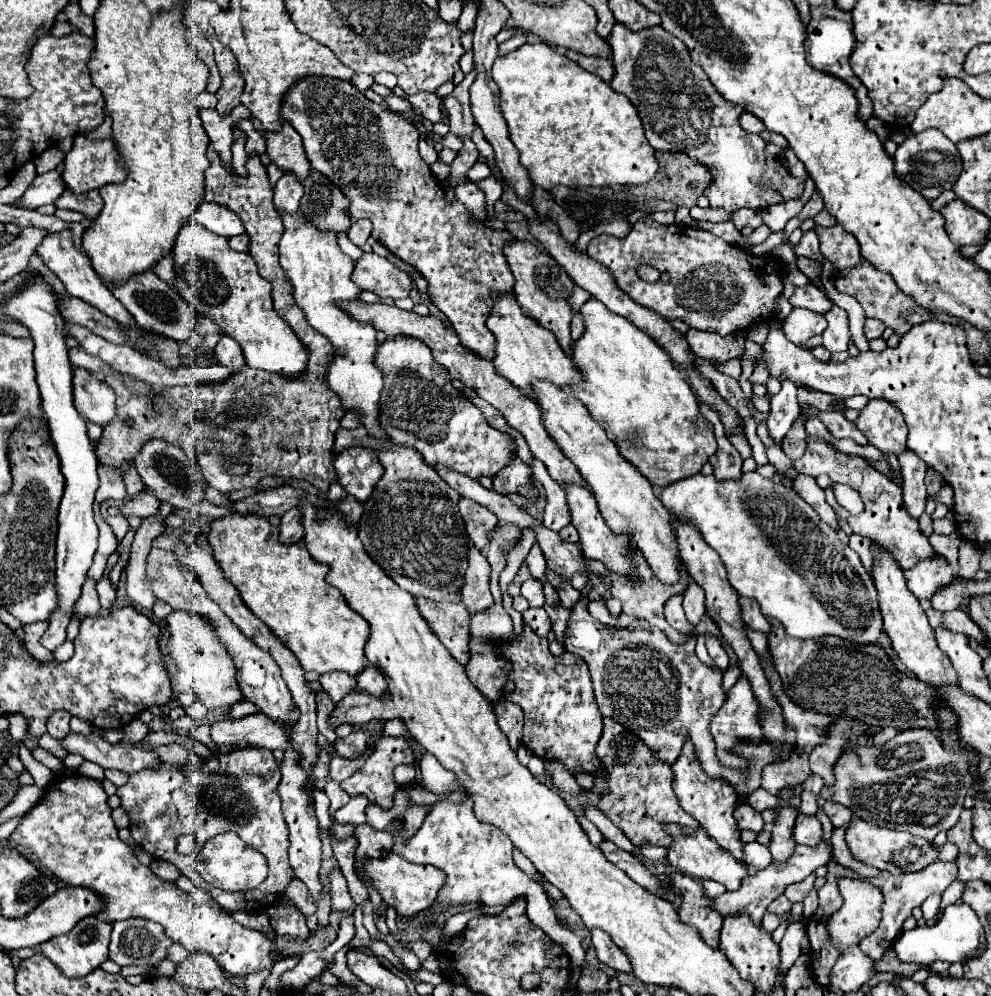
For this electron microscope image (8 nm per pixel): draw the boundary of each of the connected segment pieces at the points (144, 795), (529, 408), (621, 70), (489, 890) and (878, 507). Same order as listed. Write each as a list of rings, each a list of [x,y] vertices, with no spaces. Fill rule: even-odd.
[[[245,748],[227,754],[213,750],[211,756],[201,758],[197,762],[173,766],[159,760],[159,764],[153,768],[133,772],[129,774],[127,784],[117,788],[117,796],[121,798],[121,808],[131,818],[129,830],[135,844],[157,860],[177,864],[183,874],[187,874],[195,882],[195,886],[201,886],[211,892],[217,904],[221,904],[221,908],[225,908],[229,914],[235,914],[239,910],[251,912],[259,908],[261,902],[265,906],[277,902],[289,882],[295,878],[287,856],[289,832],[281,816],[281,800],[277,796],[279,780],[279,764],[273,758],[273,752],[267,748]],[[133,808],[137,808],[135,816]],[[233,826],[235,832],[249,846],[255,846],[259,852],[263,852],[269,862],[269,876],[259,888],[263,892],[263,898],[259,890],[227,892],[209,886],[193,868],[181,864],[181,856],[177,856],[175,852],[177,838],[181,834],[195,834],[197,846],[201,848],[209,838],[233,830]]]
[[[341,302],[341,304],[345,304],[345,312],[349,312],[355,320],[371,322],[377,330],[383,330],[389,338],[391,338],[391,336],[397,336],[397,334],[405,334],[405,336],[423,340],[423,342],[431,348],[433,358],[435,358],[441,366],[445,366],[445,368],[449,370],[451,378],[457,378],[457,380],[461,380],[467,388],[473,388],[483,400],[487,400],[489,404],[493,404],[493,406],[505,416],[505,420],[507,420],[507,424],[509,424],[511,428],[515,428],[515,430],[519,430],[519,432],[523,434],[523,438],[527,440],[527,444],[529,444],[533,456],[535,456],[537,460],[541,460],[541,462],[547,466],[549,476],[551,476],[557,484],[561,484],[561,486],[567,486],[567,484],[579,484],[579,486],[589,488],[589,486],[585,484],[585,480],[579,476],[577,466],[573,466],[573,462],[571,462],[569,458],[565,458],[565,454],[561,454],[561,448],[557,446],[557,442],[555,442],[555,440],[549,436],[549,432],[545,430],[545,426],[543,426],[543,422],[541,422],[541,408],[539,408],[533,400],[525,400],[525,396],[521,396],[521,392],[517,392],[517,388],[513,388],[511,384],[507,384],[507,380],[501,378],[501,376],[495,372],[493,362],[489,362],[489,360],[481,360],[481,358],[475,356],[471,350],[463,348],[461,342],[459,342],[459,338],[457,338],[457,334],[455,334],[451,328],[447,328],[439,318],[435,318],[435,316],[419,316],[419,314],[415,314],[415,312],[399,310],[397,306],[387,306],[387,304],[365,304],[365,302]]]
[[[615,22],[607,42],[613,48],[615,64],[611,88],[633,102],[643,120],[645,136],[655,150],[685,152],[713,172],[713,184],[705,190],[711,206],[725,208],[727,212],[739,208],[763,210],[803,194],[803,180],[793,178],[783,164],[767,156],[767,142],[761,136],[741,128],[739,114],[743,108],[727,102],[709,84],[707,74],[691,60],[679,38],[665,32],[663,26],[631,32],[621,22]]]
[[[425,754],[421,758],[419,768],[421,768],[419,786],[437,796],[443,796],[443,800],[431,804],[431,810],[427,812],[423,826],[409,840],[403,838],[403,828],[405,828],[403,820],[393,818],[387,824],[387,830],[393,834],[391,852],[395,852],[415,864],[431,864],[431,866],[443,870],[447,876],[447,880],[441,888],[441,896],[435,898],[433,906],[429,908],[429,914],[435,916],[453,906],[463,906],[463,904],[471,904],[471,902],[483,902],[487,906],[507,906],[517,896],[527,894],[529,920],[533,924],[541,926],[547,932],[547,936],[553,942],[557,942],[571,956],[573,966],[581,966],[583,958],[585,958],[581,938],[575,932],[565,930],[557,924],[555,912],[551,910],[545,890],[515,866],[515,862],[511,858],[513,844],[509,842],[509,838],[493,824],[483,824],[481,820],[477,820],[471,794],[467,794],[467,790],[459,784],[457,776],[453,772],[449,772],[447,768],[441,768],[441,764],[431,754]],[[451,792],[463,792],[465,800],[457,802],[457,804],[451,802],[447,798]]]
[[[809,438],[805,454],[795,462],[795,470],[799,474],[811,474],[811,476],[827,474],[831,478],[831,482],[849,484],[851,488],[855,488],[861,494],[861,500],[865,504],[865,510],[859,516],[851,516],[843,506],[837,504],[831,486],[825,490],[825,498],[833,506],[833,510],[837,512],[837,518],[845,518],[855,534],[867,536],[867,538],[879,542],[881,546],[889,548],[889,552],[897,558],[897,562],[901,564],[903,570],[909,570],[923,560],[935,558],[937,552],[929,544],[929,538],[921,532],[919,522],[915,518],[911,518],[903,506],[903,490],[893,480],[889,480],[887,476],[877,472],[865,458],[839,452],[833,444],[821,440],[821,438]]]

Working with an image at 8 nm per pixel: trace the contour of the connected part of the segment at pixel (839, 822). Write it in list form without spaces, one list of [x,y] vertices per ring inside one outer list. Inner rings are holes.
[[[827,800],[825,806],[823,806],[823,810],[827,812],[827,816],[831,818],[831,822],[833,822],[835,828],[845,826],[845,824],[851,820],[851,816],[853,816],[853,812],[851,812],[847,806],[843,806],[843,804],[835,804],[833,800]]]

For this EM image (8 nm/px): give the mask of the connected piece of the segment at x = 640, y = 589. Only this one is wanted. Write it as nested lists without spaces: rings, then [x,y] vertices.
[[[635,550],[635,554],[633,554],[633,558],[637,560],[637,572],[641,572],[641,584],[629,584],[629,580],[625,580],[625,576],[609,574],[609,584],[613,584],[613,586],[609,588],[609,592],[611,592],[613,598],[621,598],[621,602],[623,602],[623,612],[621,612],[619,618],[623,618],[625,624],[631,624],[631,622],[635,622],[635,620],[647,620],[649,624],[661,628],[661,630],[663,630],[673,642],[677,642],[677,644],[685,644],[689,638],[697,638],[697,632],[689,632],[689,634],[675,632],[675,630],[667,624],[667,620],[665,620],[665,616],[663,616],[663,604],[669,600],[669,596],[685,592],[685,580],[681,580],[681,584],[673,584],[673,586],[661,584],[661,582],[657,580],[657,576],[653,576],[651,568],[645,564],[643,556],[641,556],[637,550]]]

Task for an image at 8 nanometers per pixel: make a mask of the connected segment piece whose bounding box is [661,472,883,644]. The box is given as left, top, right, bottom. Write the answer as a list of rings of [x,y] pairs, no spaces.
[[[747,472],[739,480],[717,480],[717,478],[713,478],[713,474],[711,476],[697,474],[697,476],[691,476],[691,478],[685,478],[685,480],[677,480],[677,484],[665,486],[661,490],[661,502],[673,516],[677,516],[677,520],[693,522],[693,526],[701,532],[703,540],[721,556],[721,560],[723,560],[723,564],[727,568],[729,582],[737,590],[737,594],[747,596],[747,598],[755,598],[759,602],[759,606],[761,606],[761,612],[767,618],[779,620],[785,626],[789,636],[795,636],[795,638],[819,638],[819,636],[825,636],[825,634],[835,634],[835,636],[841,636],[841,638],[847,638],[847,640],[859,642],[859,644],[871,644],[871,642],[879,640],[883,622],[881,622],[879,604],[877,604],[877,588],[873,584],[873,578],[863,568],[859,554],[855,550],[851,550],[847,544],[843,544],[837,538],[837,532],[829,524],[825,524],[817,516],[817,512],[793,488],[783,486],[779,478],[763,478],[759,472]]]

